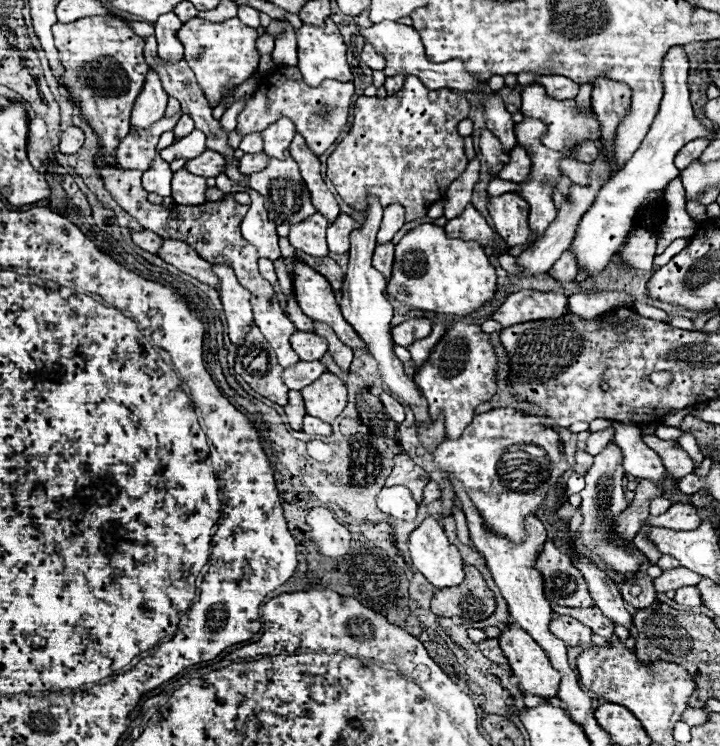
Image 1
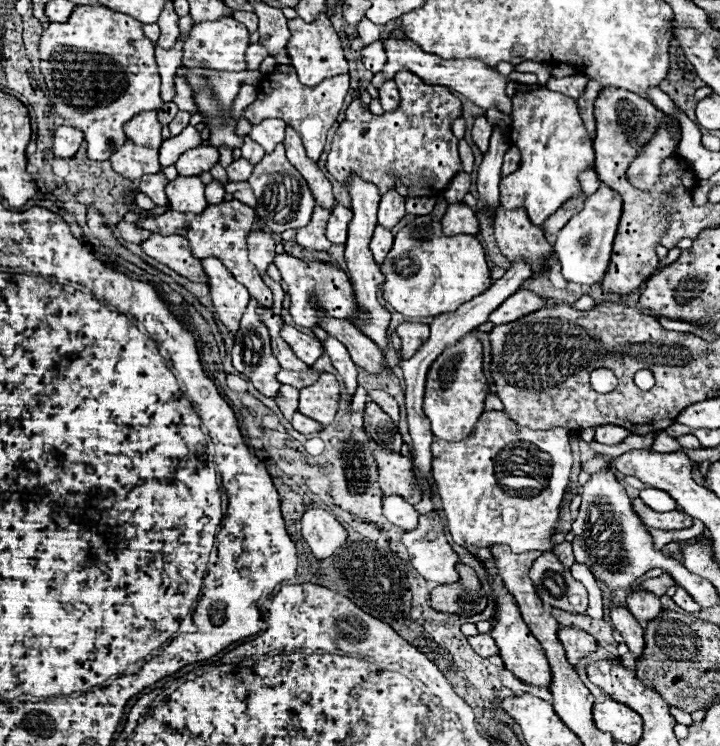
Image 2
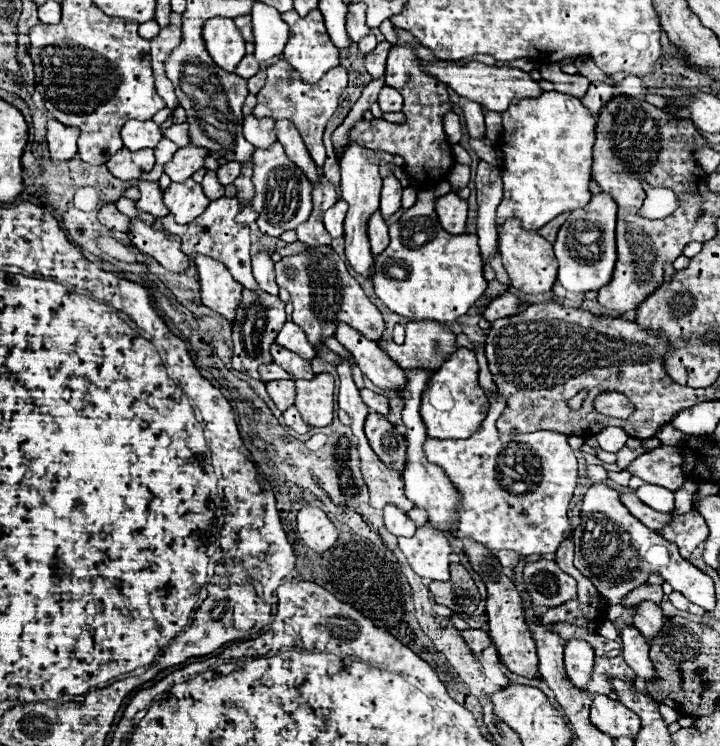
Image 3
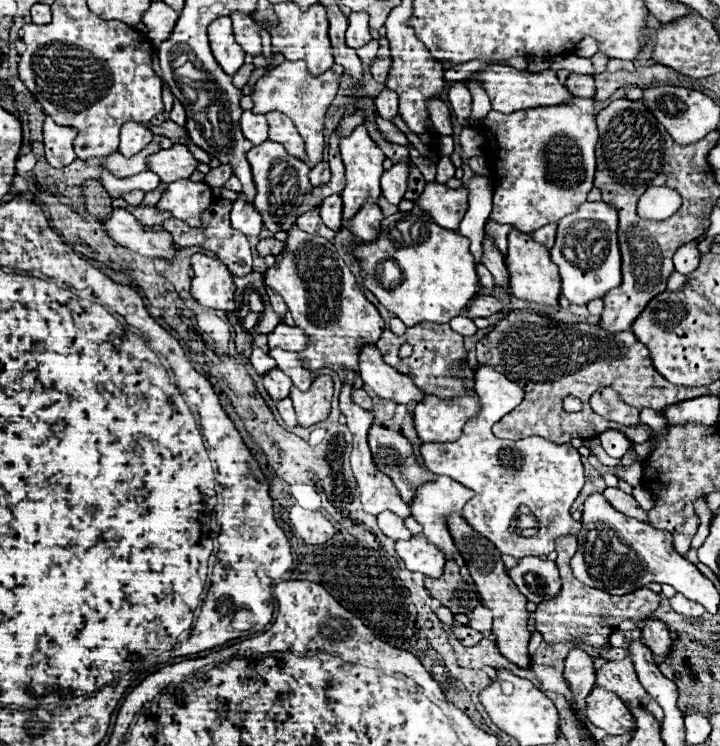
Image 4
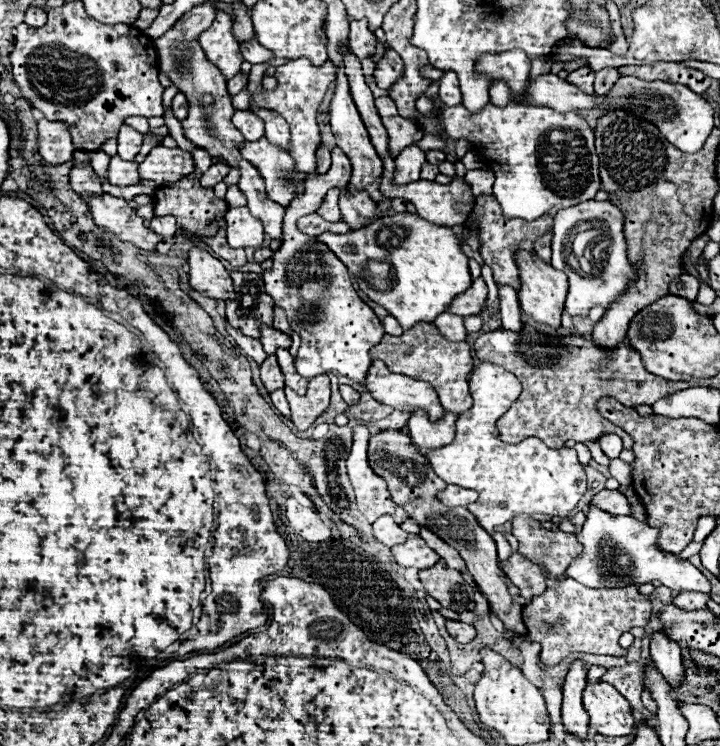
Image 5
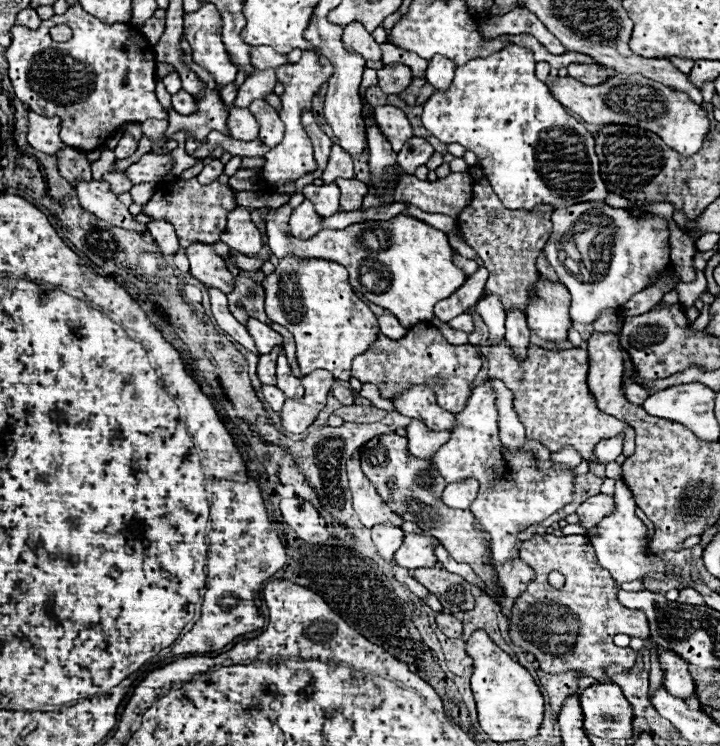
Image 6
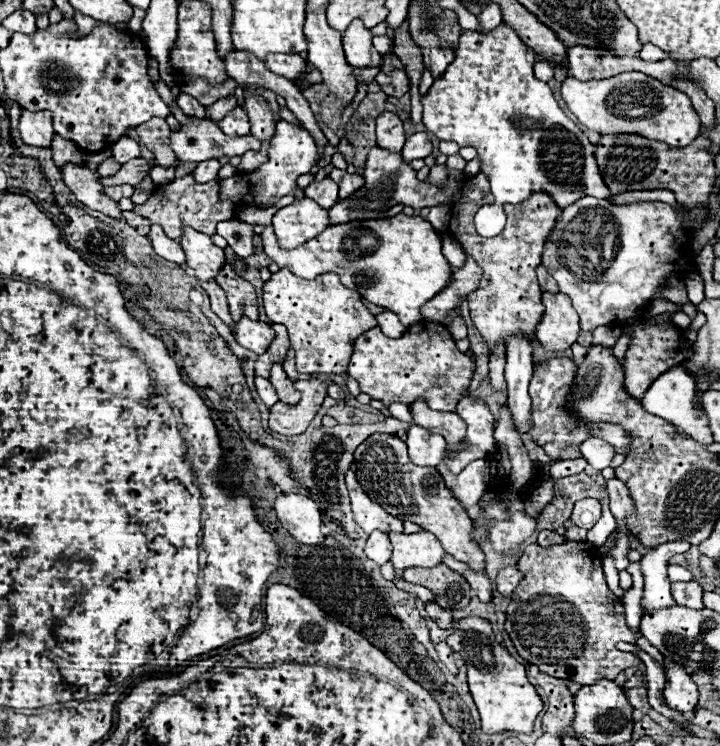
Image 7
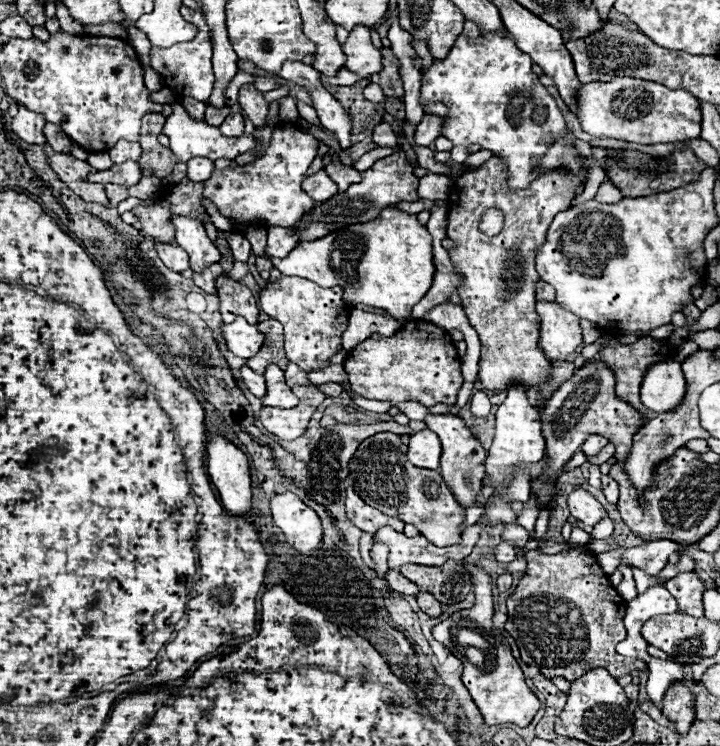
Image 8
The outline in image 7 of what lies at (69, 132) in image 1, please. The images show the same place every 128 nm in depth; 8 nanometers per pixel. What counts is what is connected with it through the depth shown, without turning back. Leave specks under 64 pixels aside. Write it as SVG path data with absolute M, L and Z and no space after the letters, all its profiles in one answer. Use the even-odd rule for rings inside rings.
M24 110L20 116L18 130L24 144L38 146L38 148L50 148L52 138L56 134L52 128L52 114L48 110L42 110L42 112Z

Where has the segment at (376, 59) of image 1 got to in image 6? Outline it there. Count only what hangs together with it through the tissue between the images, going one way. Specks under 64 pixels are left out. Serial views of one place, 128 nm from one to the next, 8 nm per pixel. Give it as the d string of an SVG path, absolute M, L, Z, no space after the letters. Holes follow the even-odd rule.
M388 64L378 70L378 86L386 94L400 94L412 82L412 72L404 64Z

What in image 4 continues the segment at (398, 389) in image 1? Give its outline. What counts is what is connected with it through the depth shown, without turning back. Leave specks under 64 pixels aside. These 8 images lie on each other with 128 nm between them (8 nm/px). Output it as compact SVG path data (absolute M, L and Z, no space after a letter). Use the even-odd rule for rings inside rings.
M358 126L350 136L340 138L340 154L346 166L346 188L342 190L342 200L344 200L344 222L352 220L356 216L356 212L364 206L364 204L376 204L380 198L380 176L384 172L382 162L386 160L384 152L370 140L366 126Z

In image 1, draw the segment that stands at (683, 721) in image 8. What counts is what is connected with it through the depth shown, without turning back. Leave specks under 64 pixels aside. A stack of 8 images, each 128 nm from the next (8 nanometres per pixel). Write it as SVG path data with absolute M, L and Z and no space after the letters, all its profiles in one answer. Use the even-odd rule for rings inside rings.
M630 576L626 582L620 584L620 592L624 600L634 608L648 608L652 602L656 602L656 590L652 584L652 578L646 576Z

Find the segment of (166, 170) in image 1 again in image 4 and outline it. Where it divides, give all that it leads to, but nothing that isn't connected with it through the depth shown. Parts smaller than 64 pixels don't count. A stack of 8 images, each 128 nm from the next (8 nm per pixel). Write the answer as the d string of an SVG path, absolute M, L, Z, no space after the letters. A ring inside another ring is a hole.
M144 204L134 206L132 214L134 214L138 220L142 220L142 224L150 224L150 226L158 226L158 224L162 224L162 220L170 218L170 214L158 212L154 206L144 206Z

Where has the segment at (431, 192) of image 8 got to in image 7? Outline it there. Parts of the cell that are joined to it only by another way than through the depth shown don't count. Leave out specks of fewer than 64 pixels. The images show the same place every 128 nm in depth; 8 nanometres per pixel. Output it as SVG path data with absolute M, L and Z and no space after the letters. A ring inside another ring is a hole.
M432 166L428 182L440 187L442 182L448 178L448 168L446 166Z

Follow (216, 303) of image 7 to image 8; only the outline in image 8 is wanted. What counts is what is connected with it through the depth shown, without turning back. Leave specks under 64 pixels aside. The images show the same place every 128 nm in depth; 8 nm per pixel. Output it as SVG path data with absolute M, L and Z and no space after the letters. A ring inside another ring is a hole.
M206 268L202 274L194 274L194 284L200 286L204 292L208 294L216 294L216 288L214 288L214 276L212 272Z

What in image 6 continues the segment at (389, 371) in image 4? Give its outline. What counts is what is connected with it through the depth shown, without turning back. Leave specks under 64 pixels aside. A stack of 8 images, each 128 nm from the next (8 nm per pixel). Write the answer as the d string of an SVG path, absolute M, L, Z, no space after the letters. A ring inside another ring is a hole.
M412 386L402 394L392 398L396 412L410 416L414 420L422 420L432 430L452 430L454 414L446 412L436 404L436 396L426 386Z

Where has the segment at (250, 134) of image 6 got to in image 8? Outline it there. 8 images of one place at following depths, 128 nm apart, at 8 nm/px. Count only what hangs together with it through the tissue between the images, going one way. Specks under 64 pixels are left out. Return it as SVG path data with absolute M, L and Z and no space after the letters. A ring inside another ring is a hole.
M232 112L232 114L220 124L220 132L222 132L224 136L230 136L230 138L242 136L242 134L244 134L244 116L238 114L238 112Z

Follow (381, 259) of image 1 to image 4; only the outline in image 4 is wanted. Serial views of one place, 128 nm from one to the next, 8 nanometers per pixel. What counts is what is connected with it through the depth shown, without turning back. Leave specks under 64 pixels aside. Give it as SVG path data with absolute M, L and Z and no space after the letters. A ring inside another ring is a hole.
M366 204L350 222L346 222L346 228L358 242L374 242L374 238L380 234L382 220L382 210L376 204Z

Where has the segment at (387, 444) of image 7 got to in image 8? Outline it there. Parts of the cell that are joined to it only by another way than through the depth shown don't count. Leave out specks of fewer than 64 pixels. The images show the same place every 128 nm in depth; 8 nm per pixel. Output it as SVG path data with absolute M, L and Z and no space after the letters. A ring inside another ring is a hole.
M380 432L364 440L350 460L350 474L354 476L354 490L366 504L416 526L422 536L440 548L460 544L460 526L466 520L464 508L456 502L438 472L414 468L414 464L406 460L406 446L398 434Z

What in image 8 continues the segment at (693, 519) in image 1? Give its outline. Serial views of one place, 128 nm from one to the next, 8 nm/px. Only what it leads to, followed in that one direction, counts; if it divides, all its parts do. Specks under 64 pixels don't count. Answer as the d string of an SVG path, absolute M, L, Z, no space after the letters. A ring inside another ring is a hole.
M578 488L568 496L568 508L576 520L590 526L594 526L600 518L606 516L606 510L602 508L602 504L582 488Z

